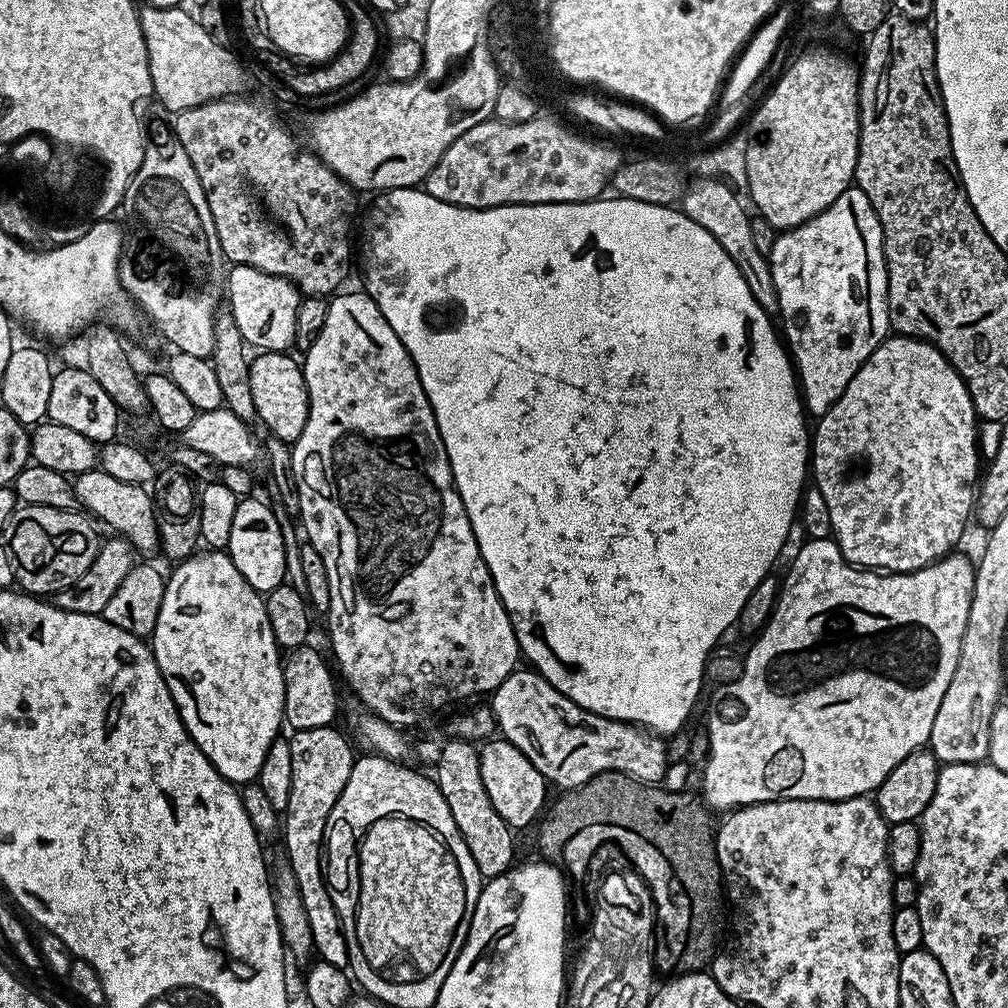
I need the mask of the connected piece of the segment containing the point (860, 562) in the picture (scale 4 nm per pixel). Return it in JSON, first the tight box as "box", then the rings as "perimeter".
{"box":[810,335,982,572],"perimeter":[[[889,335],[862,362],[858,374],[850,378],[850,386],[842,390],[842,398],[834,402],[828,413],[819,417],[814,424],[814,435],[810,440],[810,476],[814,486],[826,498],[826,507],[830,509],[830,526],[832,536],[839,546],[841,554],[850,564],[865,570],[889,572],[913,572],[933,564],[942,556],[947,556],[952,548],[964,536],[964,527],[974,512],[978,477],[982,472],[982,455],[978,443],[978,417],[974,410],[974,402],[970,398],[970,390],[966,382],[954,370],[954,366],[943,356],[933,344],[919,340],[913,336]]]}

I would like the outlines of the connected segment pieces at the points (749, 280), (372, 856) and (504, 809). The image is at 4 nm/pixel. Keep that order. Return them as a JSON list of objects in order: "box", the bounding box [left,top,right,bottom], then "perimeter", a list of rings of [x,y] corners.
[{"box":[682,178,780,314],"perimeter":[[[696,178],[683,189],[682,211],[691,223],[702,226],[704,232],[714,234],[714,238],[734,258],[734,266],[742,270],[742,278],[746,278],[746,286],[750,286],[750,294],[762,306],[762,310],[769,314],[780,311],[778,294],[774,290],[774,278],[768,265],[768,258],[762,254],[762,250],[754,247],[754,238],[750,234],[752,217],[747,216],[738,203],[734,190],[722,179]]]},{"box":[356,820,464,980],"perimeter":[[[383,820],[372,829],[365,841],[363,864],[359,867],[361,875],[361,902],[358,906],[356,918],[356,933],[358,942],[364,946],[362,934],[384,934],[386,940],[394,944],[394,956],[388,966],[378,966],[372,958],[370,962],[392,980],[400,980],[400,964],[404,972],[414,974],[416,972],[416,952],[418,946],[424,946],[424,942],[432,944],[432,940],[438,940],[440,936],[448,936],[458,920],[458,912],[462,912],[464,894],[462,884],[458,878],[458,870],[452,862],[452,858],[444,852],[444,848],[432,840],[430,834],[426,834],[420,826],[404,820]]]},{"box":[480,739,545,830],"perimeter":[[[489,739],[480,748],[480,765],[482,766],[482,786],[486,786],[486,794],[490,794],[490,802],[494,802],[494,810],[502,814],[502,818],[513,830],[526,827],[532,819],[535,821],[545,811],[544,775],[530,762],[530,758],[526,758],[526,754],[522,754],[522,750],[514,747],[509,740]]]}]

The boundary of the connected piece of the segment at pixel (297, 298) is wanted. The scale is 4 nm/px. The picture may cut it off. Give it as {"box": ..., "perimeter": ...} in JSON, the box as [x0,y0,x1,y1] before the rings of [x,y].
{"box":[226,264,301,352],"perimeter":[[[245,264],[227,269],[226,304],[249,349],[256,348],[252,350],[260,352],[288,352],[296,342],[296,323],[301,299],[300,289],[286,278],[266,274]]]}

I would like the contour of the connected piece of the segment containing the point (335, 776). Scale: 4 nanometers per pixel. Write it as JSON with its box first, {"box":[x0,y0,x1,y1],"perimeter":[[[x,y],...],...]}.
{"box":[282,726,354,969],"perimeter":[[[336,726],[296,730],[291,735],[288,745],[290,758],[294,758],[294,774],[290,782],[288,811],[282,816],[282,841],[284,840],[284,848],[288,851],[286,863],[297,878],[298,890],[301,891],[302,903],[310,921],[315,955],[330,962],[330,966],[347,969],[348,947],[344,922],[338,918],[338,910],[334,910],[322,857],[327,818],[346,786],[346,778],[350,778],[354,751],[352,752],[347,738]]]}

